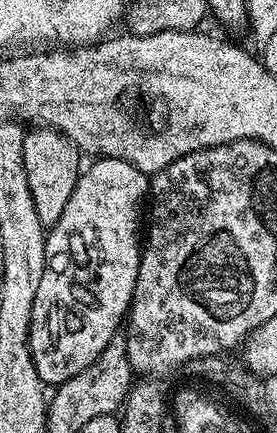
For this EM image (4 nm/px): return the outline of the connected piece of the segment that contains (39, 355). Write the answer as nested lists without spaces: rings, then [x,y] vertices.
[[[97,157],[90,163],[93,164],[90,167],[88,164],[77,178],[59,221],[48,228],[45,237],[45,268],[43,281],[39,281],[39,293],[35,293],[35,309],[31,309],[29,348],[35,369],[46,385],[66,383],[107,349],[107,341],[118,334],[120,327],[117,326],[120,323],[122,326],[128,316],[141,264],[143,239],[140,234],[137,236],[137,226],[143,223],[141,198],[148,196],[150,176],[118,159]]]

